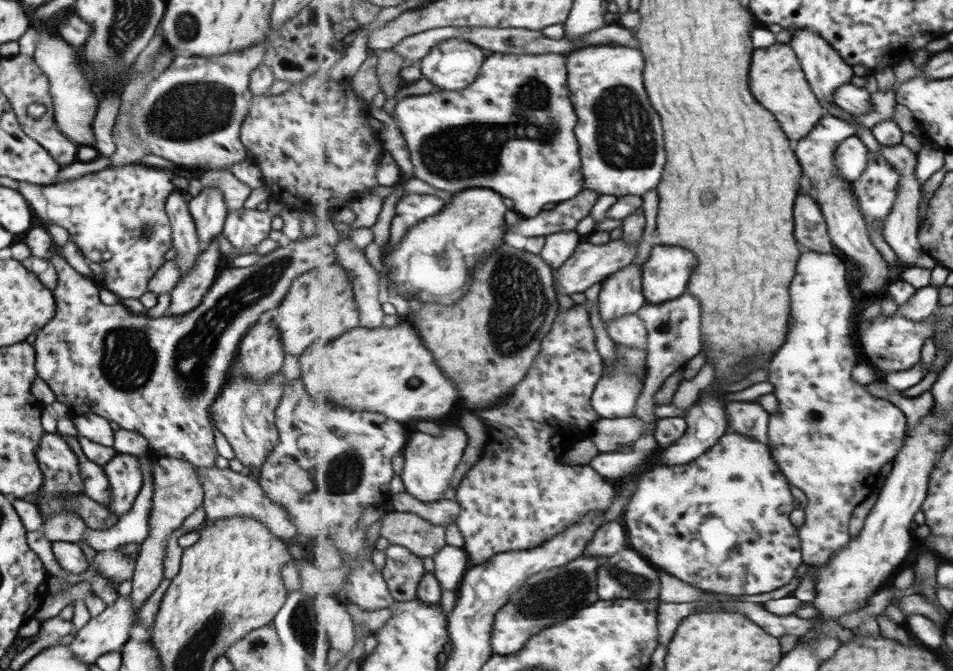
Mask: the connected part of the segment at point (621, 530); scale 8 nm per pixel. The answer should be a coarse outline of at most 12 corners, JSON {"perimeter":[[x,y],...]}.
{"perimeter":[[623,511],[602,524],[585,555],[611,557],[628,548]]}

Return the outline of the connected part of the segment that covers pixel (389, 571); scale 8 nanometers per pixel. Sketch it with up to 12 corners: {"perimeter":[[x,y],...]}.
{"perimeter":[[388,546],[382,571],[395,601],[418,599],[427,572],[405,546]]}

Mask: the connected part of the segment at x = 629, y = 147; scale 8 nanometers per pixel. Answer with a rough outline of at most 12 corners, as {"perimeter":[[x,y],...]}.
{"perimeter":[[641,49],[567,56],[584,190],[643,196],[665,172]]}

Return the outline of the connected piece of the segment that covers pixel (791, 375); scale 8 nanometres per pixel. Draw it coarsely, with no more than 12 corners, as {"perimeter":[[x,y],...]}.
{"perimeter":[[805,250],[771,364],[769,442],[809,498],[804,562],[850,544],[853,510],[907,438],[853,382],[855,298]]}

